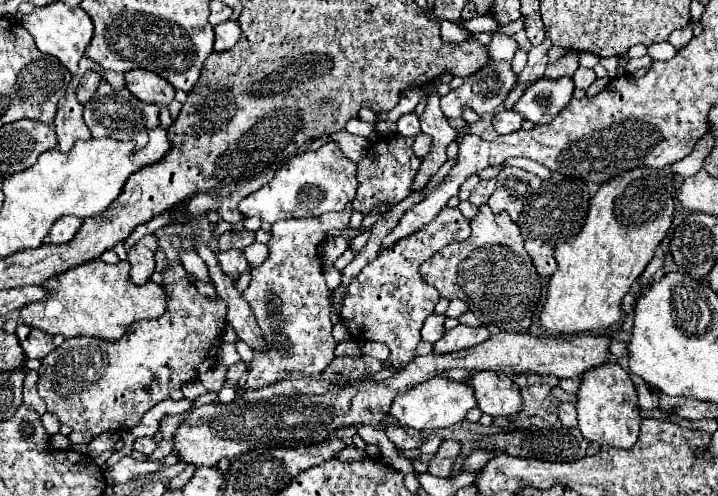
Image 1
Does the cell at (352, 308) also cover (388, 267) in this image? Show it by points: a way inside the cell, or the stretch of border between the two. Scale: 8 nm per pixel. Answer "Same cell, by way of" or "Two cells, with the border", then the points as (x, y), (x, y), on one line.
Same cell, by way of (351, 303), (363, 302), (381, 278)

